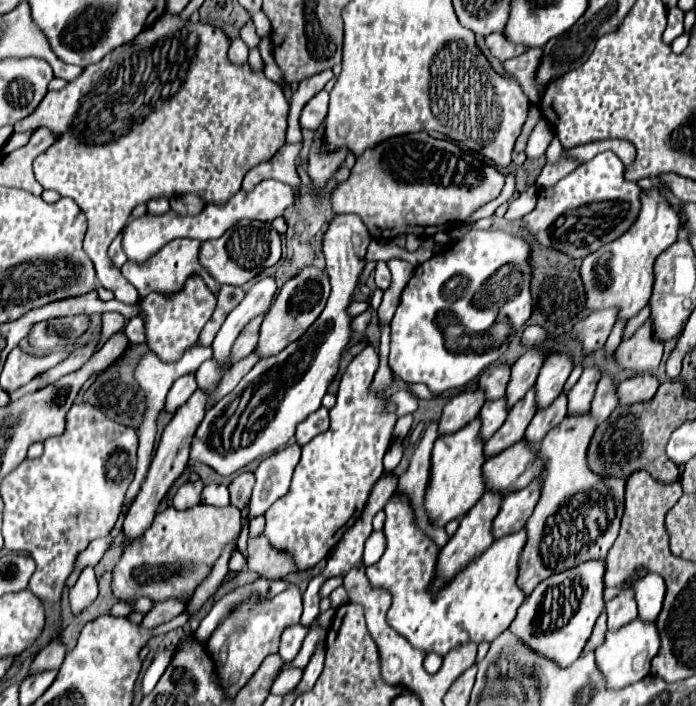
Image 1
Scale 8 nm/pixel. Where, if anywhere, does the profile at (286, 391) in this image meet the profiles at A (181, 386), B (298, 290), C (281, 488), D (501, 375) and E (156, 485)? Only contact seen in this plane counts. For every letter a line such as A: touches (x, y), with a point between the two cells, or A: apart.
A: apart
B: touches (311, 324)
C: touches (277, 449)
D: apart
E: touches (194, 433)

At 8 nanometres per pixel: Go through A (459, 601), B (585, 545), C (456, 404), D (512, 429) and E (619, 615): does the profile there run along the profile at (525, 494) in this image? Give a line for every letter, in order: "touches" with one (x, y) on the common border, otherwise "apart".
A: touches (509, 534)
B: touches (536, 501)
C: apart
D: apart
E: apart

